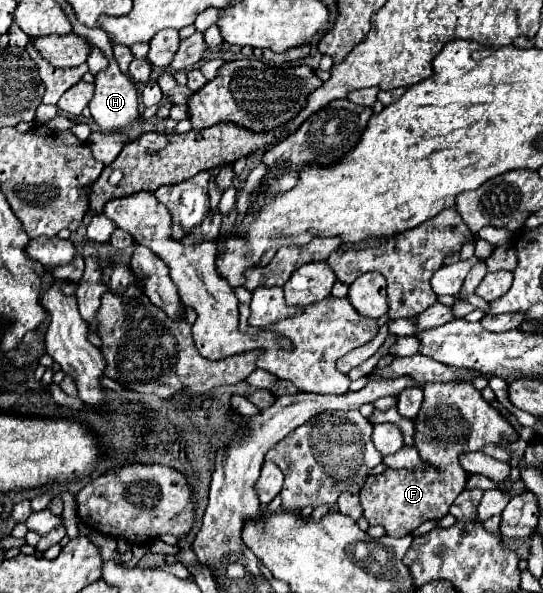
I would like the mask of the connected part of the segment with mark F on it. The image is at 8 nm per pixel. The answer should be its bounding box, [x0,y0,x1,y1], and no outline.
[361,382,519,538]

